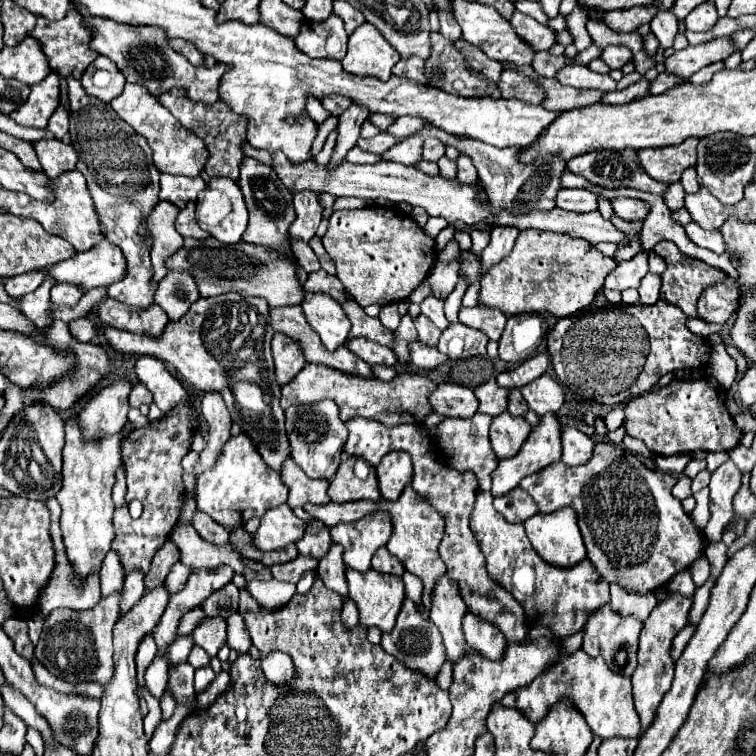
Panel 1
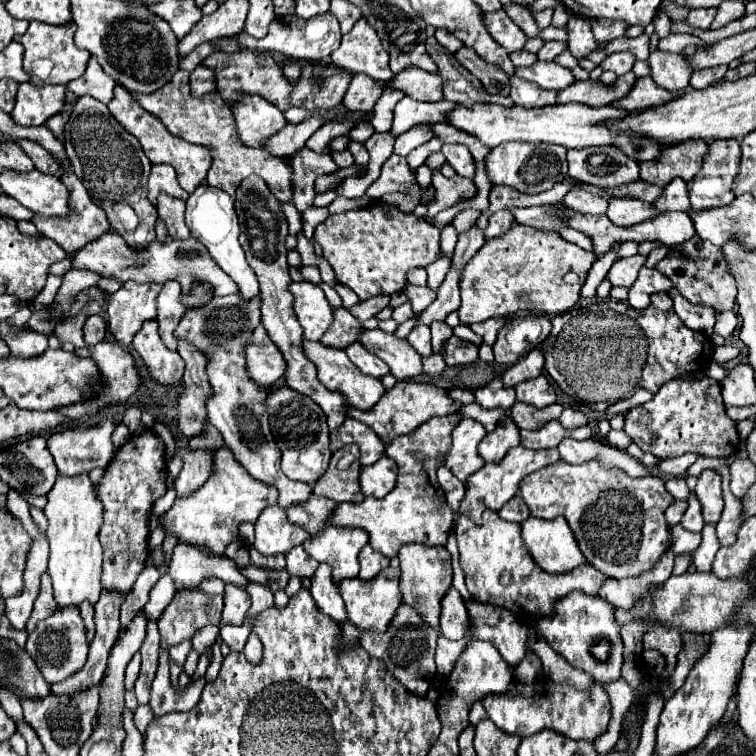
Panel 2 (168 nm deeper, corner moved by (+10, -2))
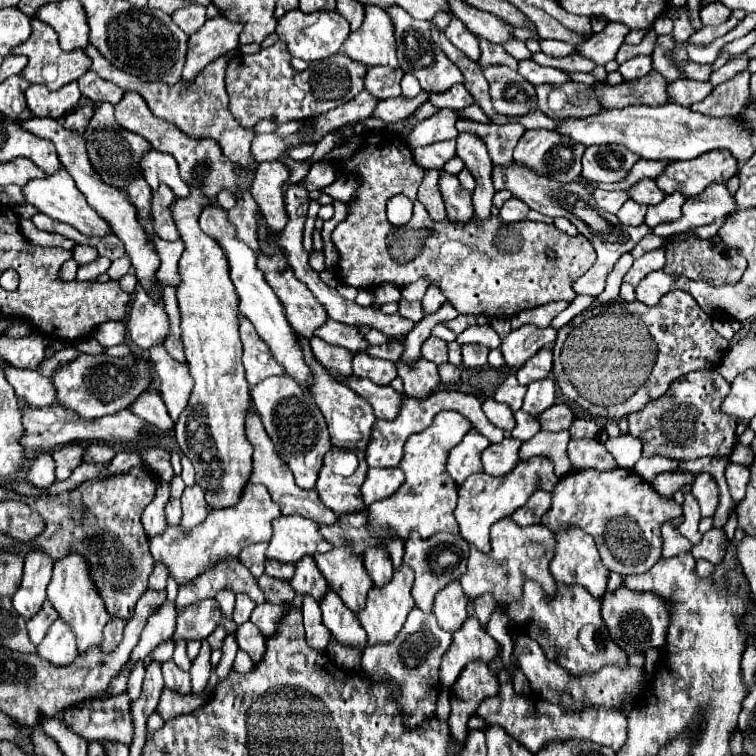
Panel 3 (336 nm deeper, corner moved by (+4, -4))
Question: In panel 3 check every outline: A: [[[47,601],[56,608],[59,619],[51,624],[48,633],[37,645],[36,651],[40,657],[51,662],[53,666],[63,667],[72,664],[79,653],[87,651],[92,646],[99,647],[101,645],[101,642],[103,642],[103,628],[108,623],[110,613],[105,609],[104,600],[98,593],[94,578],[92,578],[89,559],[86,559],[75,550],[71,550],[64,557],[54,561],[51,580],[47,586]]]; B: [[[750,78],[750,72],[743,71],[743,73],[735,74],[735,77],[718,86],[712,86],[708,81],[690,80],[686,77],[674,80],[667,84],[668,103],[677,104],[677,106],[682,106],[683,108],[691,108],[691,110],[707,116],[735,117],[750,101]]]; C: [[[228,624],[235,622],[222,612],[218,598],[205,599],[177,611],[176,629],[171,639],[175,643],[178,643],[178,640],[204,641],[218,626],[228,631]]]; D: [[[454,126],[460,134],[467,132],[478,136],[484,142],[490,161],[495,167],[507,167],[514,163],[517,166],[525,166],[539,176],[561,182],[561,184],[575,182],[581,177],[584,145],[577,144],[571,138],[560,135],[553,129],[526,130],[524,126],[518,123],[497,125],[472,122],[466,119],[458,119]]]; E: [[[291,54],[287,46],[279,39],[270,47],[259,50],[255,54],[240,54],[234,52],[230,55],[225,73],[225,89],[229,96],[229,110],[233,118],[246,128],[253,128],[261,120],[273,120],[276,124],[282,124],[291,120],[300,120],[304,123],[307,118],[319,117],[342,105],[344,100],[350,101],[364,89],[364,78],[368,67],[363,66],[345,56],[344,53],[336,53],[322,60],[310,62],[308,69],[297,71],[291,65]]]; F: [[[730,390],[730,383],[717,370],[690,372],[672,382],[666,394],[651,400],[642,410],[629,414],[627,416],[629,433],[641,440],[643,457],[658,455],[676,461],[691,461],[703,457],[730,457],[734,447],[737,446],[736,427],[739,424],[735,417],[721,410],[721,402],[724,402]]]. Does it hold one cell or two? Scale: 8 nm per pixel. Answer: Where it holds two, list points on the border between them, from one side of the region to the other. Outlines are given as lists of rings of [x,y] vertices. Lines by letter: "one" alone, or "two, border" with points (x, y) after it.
A: two, border (59, 619), (63, 620), (75, 635), (76, 649), (79, 652)
B: two, border (713, 86), (710, 93), (690, 107)
C: one
D: two, border (526, 130), (513, 147), (513, 162)
E: one
F: one

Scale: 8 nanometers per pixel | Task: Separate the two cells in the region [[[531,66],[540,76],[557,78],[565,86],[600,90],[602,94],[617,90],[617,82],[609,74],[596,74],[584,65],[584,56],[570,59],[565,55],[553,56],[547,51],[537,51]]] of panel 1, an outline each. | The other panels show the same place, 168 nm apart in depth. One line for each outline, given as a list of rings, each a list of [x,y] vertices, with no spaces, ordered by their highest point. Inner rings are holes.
[[[537,51],[532,59],[531,66],[540,76],[557,78],[560,70],[562,70],[564,66],[571,64],[584,65],[584,56],[576,55],[574,59],[570,59],[565,55],[553,56],[553,54],[550,54],[547,51]]]
[[[571,64],[564,66],[557,75],[557,80],[565,86],[600,90],[602,94],[617,90],[617,82],[609,74],[596,74],[588,68],[588,65]]]

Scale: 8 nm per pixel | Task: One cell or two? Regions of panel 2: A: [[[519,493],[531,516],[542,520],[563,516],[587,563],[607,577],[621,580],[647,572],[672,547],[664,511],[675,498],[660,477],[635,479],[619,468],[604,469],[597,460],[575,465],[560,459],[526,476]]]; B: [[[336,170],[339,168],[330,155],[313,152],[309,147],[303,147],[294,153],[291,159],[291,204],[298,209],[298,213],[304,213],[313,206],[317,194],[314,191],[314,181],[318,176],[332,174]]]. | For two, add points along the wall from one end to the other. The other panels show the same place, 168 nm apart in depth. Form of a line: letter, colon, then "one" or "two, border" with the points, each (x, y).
A: one
B: one

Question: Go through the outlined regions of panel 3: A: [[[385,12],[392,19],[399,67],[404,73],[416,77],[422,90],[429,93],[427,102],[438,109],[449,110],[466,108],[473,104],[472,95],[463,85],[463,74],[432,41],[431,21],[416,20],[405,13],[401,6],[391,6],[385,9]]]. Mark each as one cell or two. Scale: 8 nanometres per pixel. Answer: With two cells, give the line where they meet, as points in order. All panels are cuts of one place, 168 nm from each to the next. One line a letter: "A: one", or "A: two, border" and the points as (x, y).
A: two, border (462, 83), (454, 84), (443, 92), (429, 93)

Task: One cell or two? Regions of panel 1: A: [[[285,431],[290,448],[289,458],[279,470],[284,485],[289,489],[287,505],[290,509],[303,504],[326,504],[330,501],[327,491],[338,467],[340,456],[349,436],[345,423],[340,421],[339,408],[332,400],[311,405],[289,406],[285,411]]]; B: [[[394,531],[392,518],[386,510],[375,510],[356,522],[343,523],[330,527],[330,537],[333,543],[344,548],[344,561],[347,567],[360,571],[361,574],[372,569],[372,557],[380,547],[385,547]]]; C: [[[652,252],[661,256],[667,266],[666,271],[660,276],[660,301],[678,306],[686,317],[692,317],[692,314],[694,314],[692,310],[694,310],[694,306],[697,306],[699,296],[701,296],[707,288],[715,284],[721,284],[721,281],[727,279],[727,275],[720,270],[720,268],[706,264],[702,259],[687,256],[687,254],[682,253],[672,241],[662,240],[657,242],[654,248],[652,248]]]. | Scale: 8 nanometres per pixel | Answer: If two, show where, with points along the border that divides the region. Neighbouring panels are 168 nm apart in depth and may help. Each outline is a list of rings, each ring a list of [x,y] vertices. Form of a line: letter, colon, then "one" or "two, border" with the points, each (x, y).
A: two, border (289, 457), (308, 476), (312, 478), (325, 478), (328, 481)
B: one
C: one

